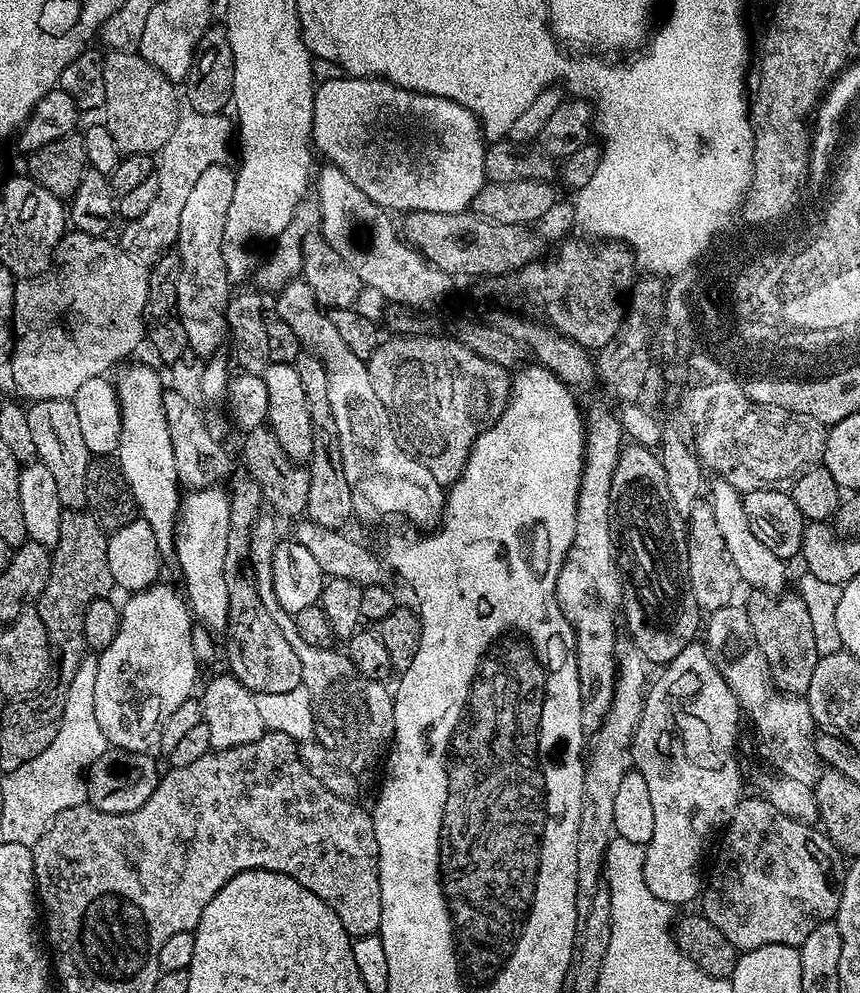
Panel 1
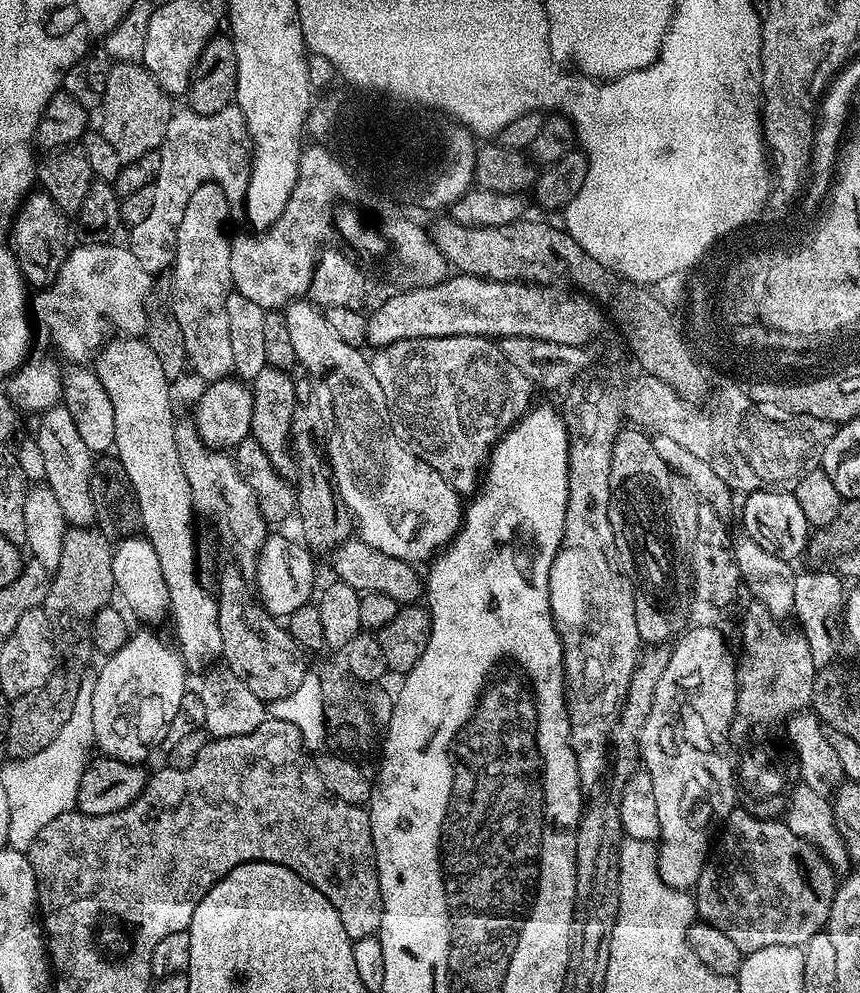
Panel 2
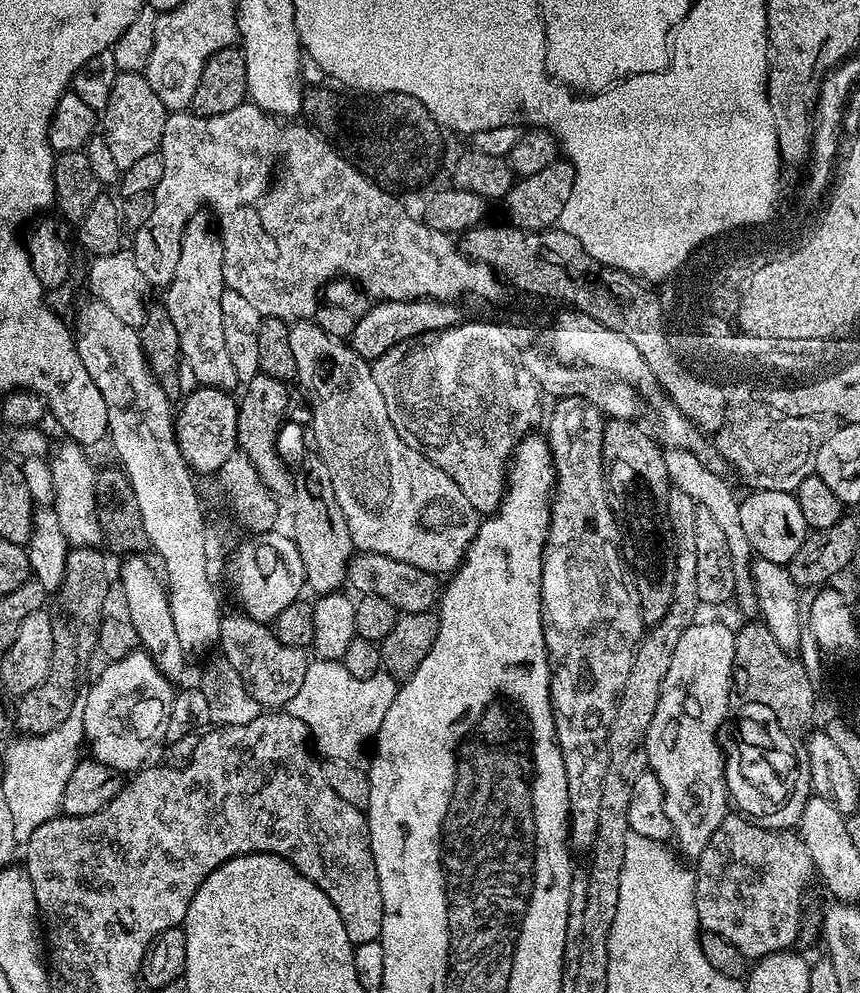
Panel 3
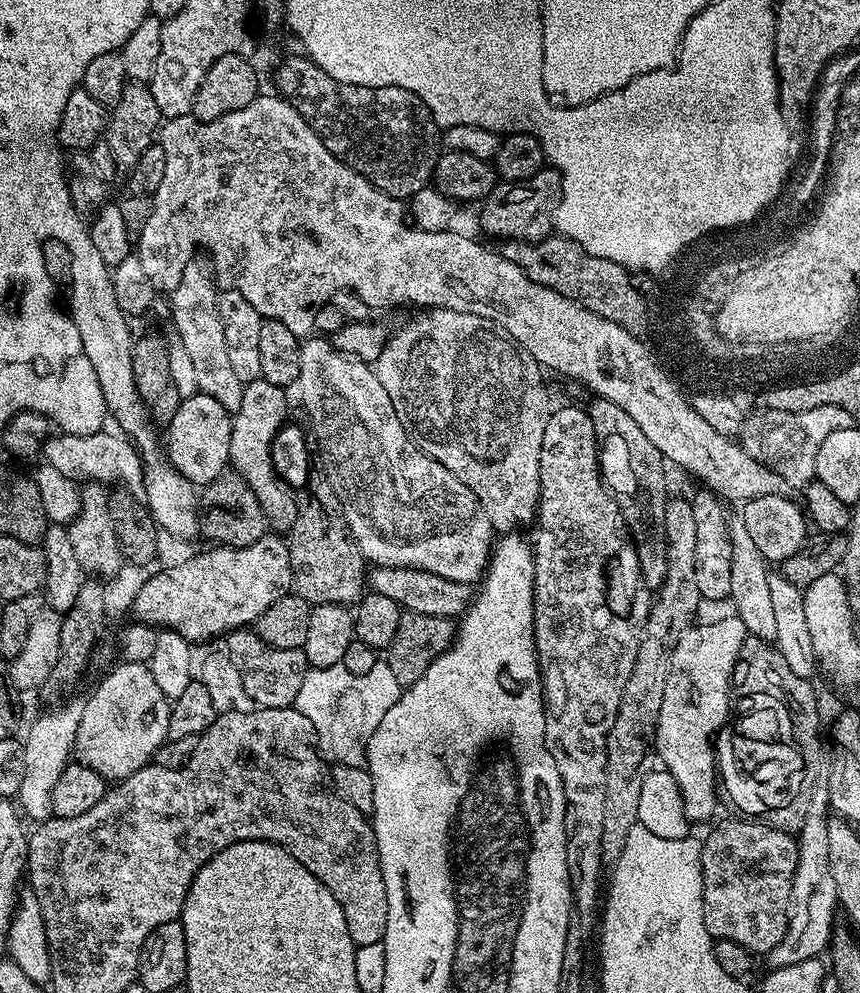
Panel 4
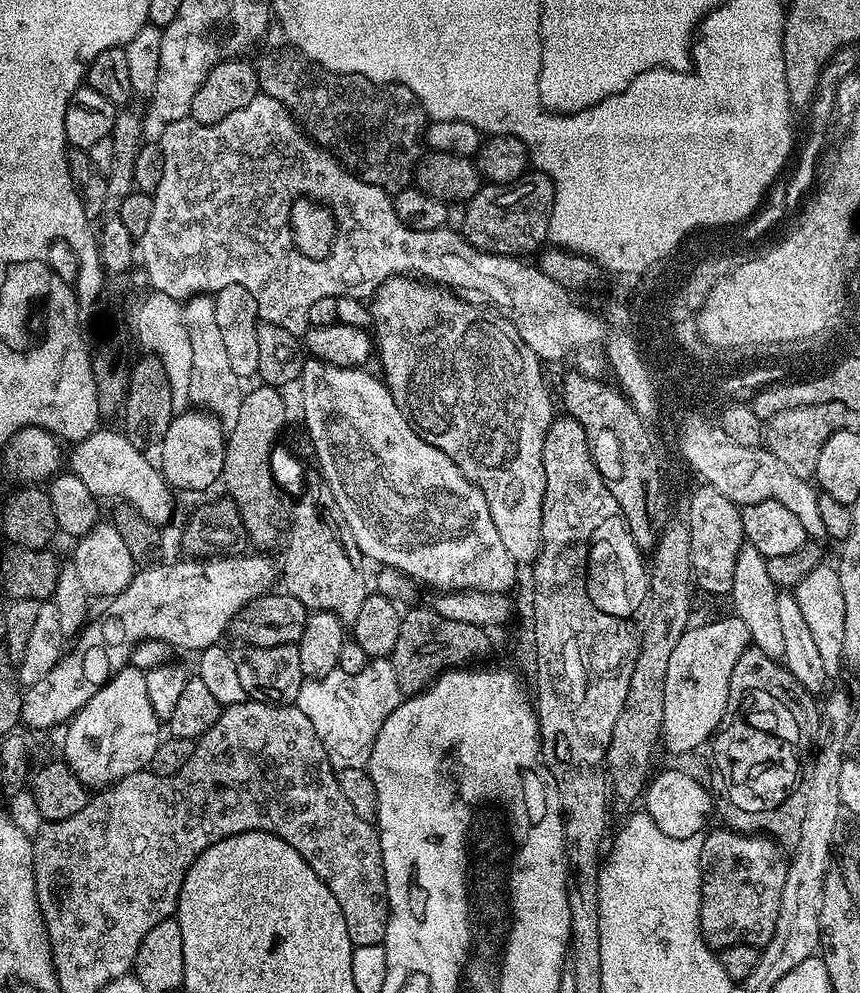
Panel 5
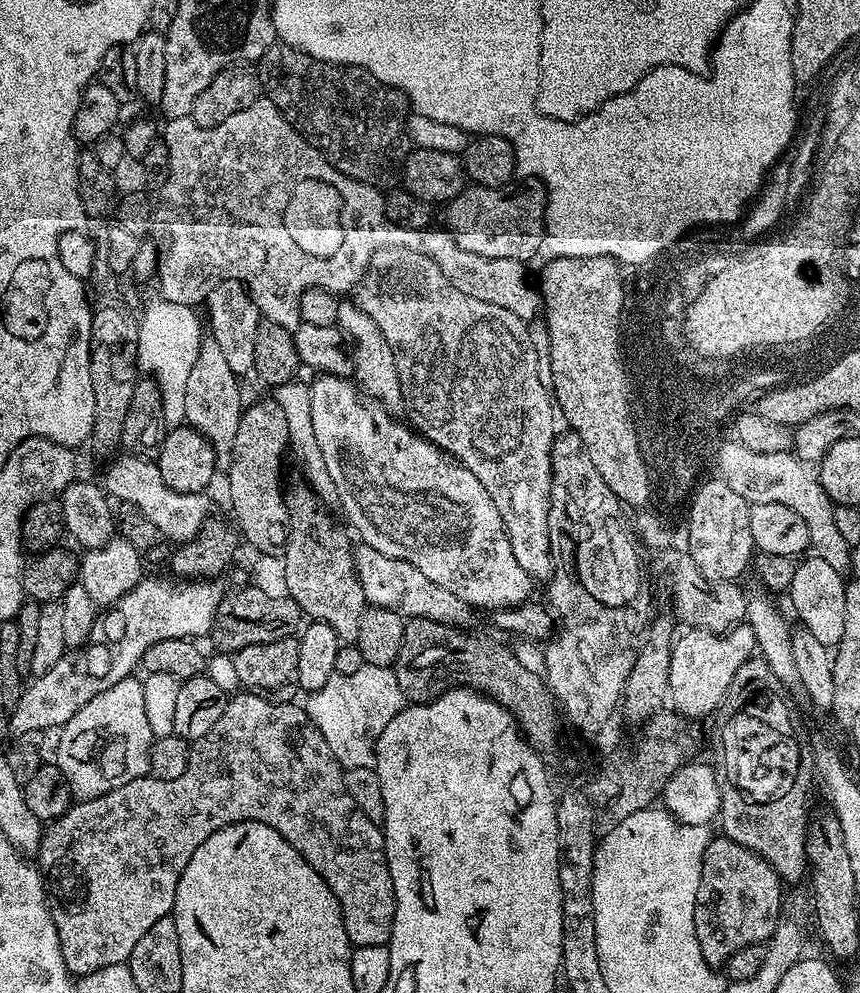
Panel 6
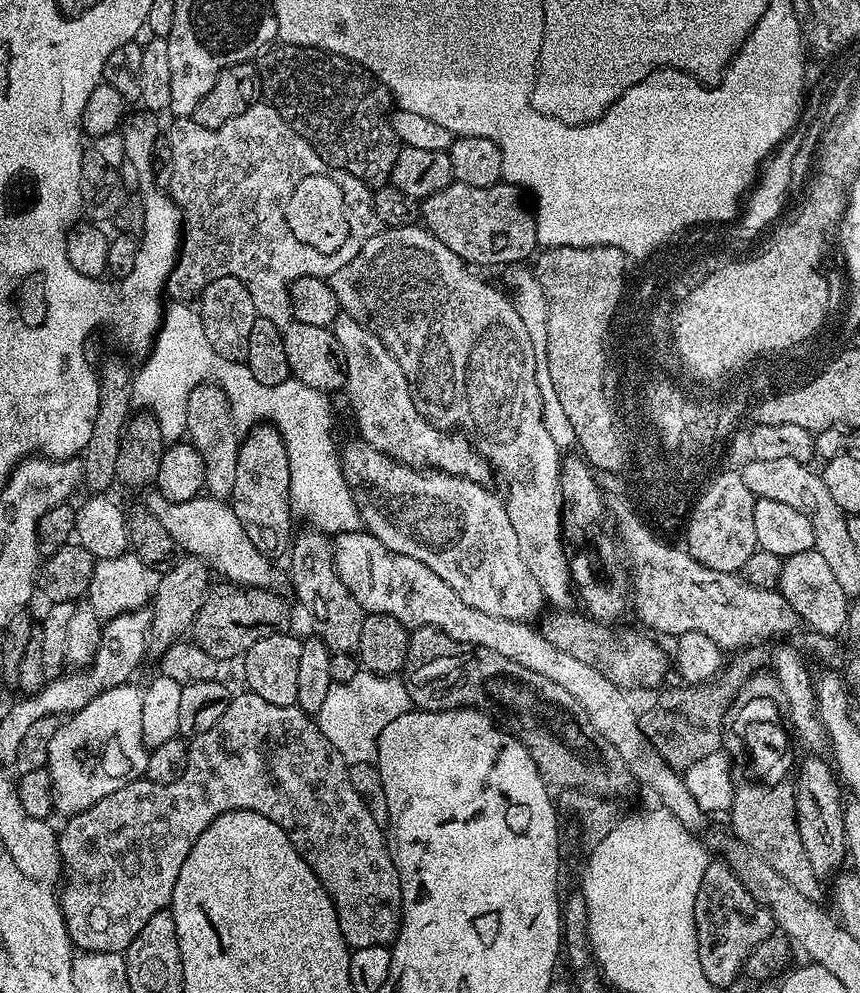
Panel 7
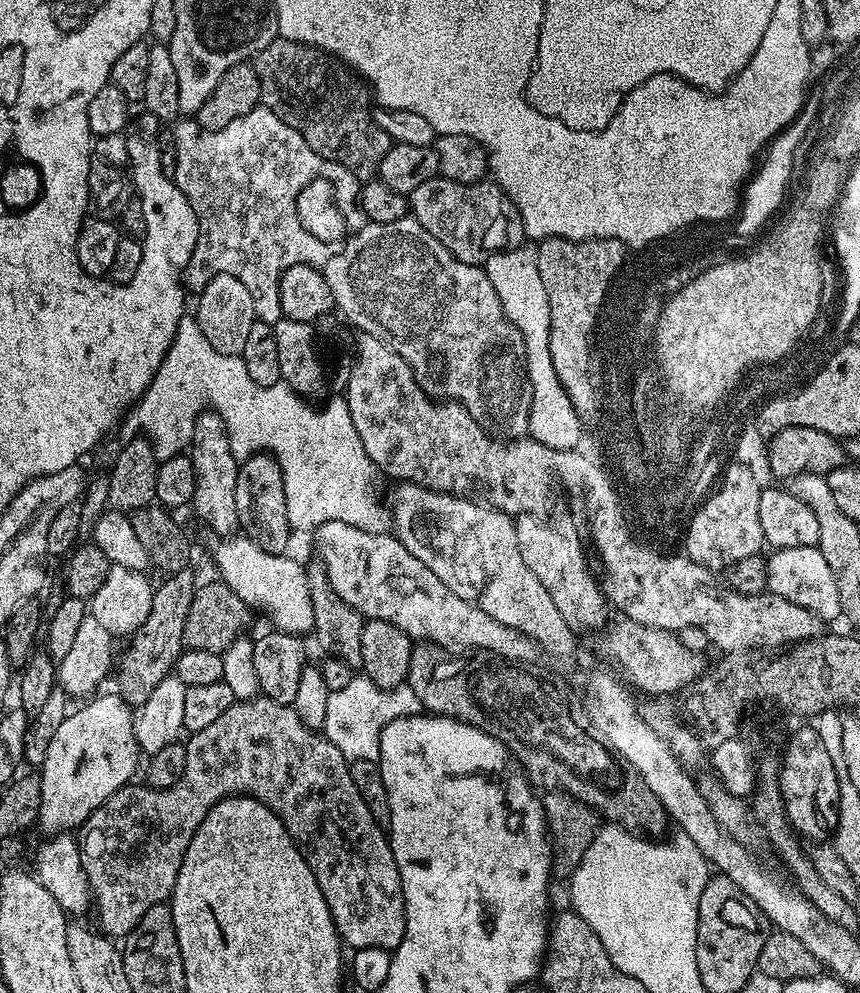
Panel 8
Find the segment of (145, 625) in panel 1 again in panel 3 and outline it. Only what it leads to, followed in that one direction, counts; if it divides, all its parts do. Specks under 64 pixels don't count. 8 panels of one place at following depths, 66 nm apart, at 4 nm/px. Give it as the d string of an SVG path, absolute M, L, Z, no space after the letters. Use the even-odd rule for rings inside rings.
M144 650L103 666L100 681L92 689L87 689L82 700L84 738L87 747L92 747L91 755L121 774L135 774L143 768L159 765L166 744L170 706L176 697L173 681L163 676Z

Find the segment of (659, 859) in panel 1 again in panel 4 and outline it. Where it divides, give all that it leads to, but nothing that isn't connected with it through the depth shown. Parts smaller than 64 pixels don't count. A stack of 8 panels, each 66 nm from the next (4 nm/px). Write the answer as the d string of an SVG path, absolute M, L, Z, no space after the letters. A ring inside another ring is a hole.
M737 618L730 620L712 620L709 624L703 622L697 623L695 626L688 628L686 634L682 634L682 638L678 638L678 646L672 655L670 662L670 674L666 678L666 694L662 698L662 710L658 714L658 722L656 723L656 735L654 737L654 752L660 755L663 771L668 772L676 779L682 794L682 802L684 803L684 813L688 815L689 821L708 820L716 812L716 788L718 792L718 757L714 747L714 741L717 732L724 727L725 720L730 715L730 689L732 686L732 671L736 665L738 654L742 650L742 642L745 638L745 629L742 621Z

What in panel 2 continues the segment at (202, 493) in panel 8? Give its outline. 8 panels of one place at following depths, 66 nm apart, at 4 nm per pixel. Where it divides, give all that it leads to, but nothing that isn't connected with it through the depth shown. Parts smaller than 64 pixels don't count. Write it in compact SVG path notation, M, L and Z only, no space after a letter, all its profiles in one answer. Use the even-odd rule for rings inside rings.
M203 184L190 194L182 222L176 231L176 259L170 269L172 309L186 338L188 364L204 382L225 379L232 372L234 353L230 347L230 322L226 322L226 298L233 291L230 254L232 242L224 233L230 202L219 184Z

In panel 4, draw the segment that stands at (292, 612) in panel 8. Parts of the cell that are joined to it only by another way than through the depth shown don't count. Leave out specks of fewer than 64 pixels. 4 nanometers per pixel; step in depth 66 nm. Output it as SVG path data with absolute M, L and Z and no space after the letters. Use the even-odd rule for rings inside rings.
M101 430L89 436L75 436L69 432L49 435L42 444L43 459L66 476L105 486L119 486L121 489L137 494L143 493L144 463L135 445L126 435L115 436L108 431Z

